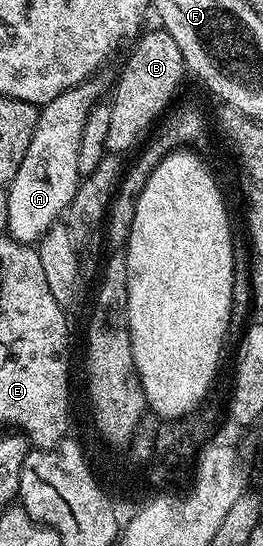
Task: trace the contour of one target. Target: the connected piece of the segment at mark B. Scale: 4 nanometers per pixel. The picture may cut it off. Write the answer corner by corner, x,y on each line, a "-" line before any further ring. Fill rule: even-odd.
163,27
155,28
149,28
135,38
131,46
132,54
125,59
124,66
120,69
116,90
110,98
110,131
106,135
109,154
124,155
127,149
135,150
145,134
163,118
166,110
173,104
172,96
179,91
180,84
183,83
184,77
186,78
182,51
178,51
178,43
170,39

